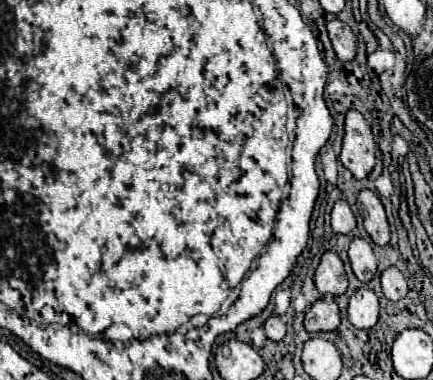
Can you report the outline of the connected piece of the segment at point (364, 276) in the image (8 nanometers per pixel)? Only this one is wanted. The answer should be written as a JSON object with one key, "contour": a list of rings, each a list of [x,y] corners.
{"contour":[[[356,236],[350,244],[350,250],[348,250],[348,256],[350,256],[350,264],[352,264],[352,270],[356,274],[356,278],[364,284],[368,284],[376,274],[378,274],[378,264],[376,264],[376,258],[374,258],[374,252],[372,252],[372,246]]]}

